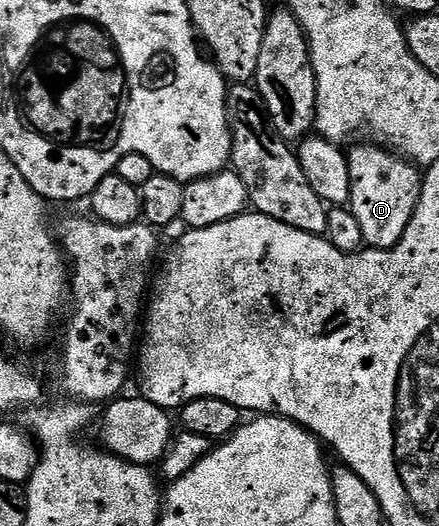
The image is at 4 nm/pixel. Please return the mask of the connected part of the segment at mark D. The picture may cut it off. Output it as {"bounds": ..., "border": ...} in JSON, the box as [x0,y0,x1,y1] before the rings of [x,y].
{"bounds":[347,142,423,248],"border":[[[374,142],[366,143],[356,143],[356,148],[347,152],[351,179],[349,211],[361,228],[363,243],[367,248],[392,248],[403,237],[415,213],[423,189],[421,172],[402,156]]]}

